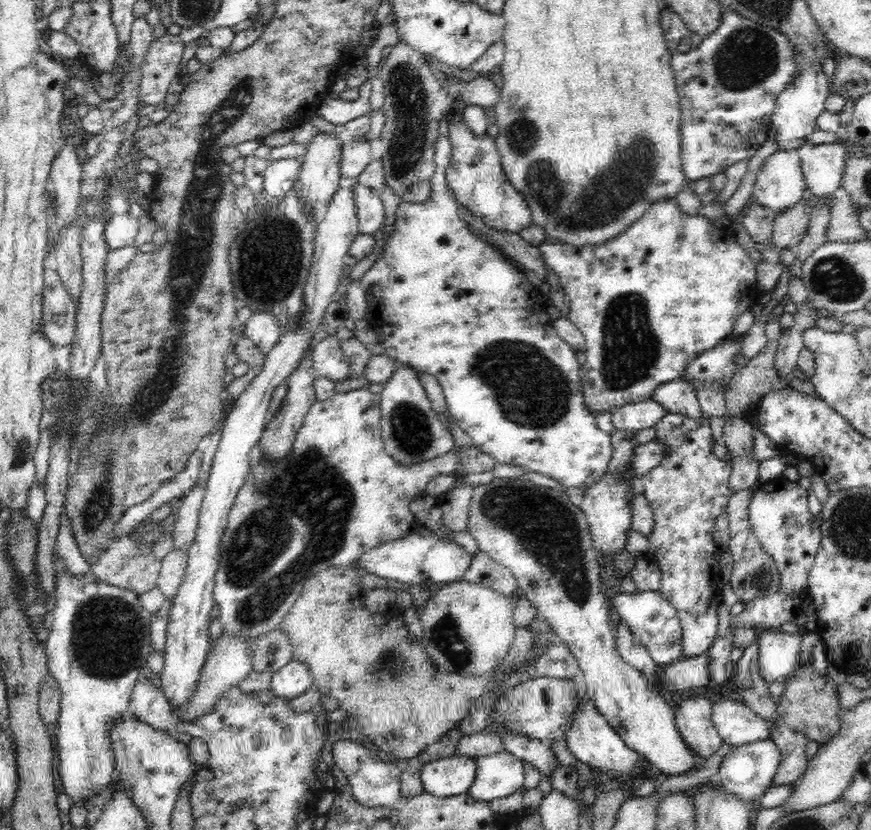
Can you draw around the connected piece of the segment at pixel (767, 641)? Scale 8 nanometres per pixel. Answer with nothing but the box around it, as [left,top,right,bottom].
[758,630,802,683]

